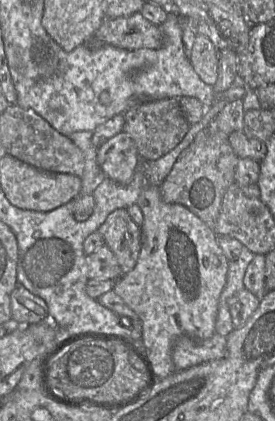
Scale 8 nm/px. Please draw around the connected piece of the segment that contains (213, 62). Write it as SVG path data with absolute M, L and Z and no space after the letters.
M197 34L191 51L190 62L203 82L214 85L219 68L219 49L217 40Z

